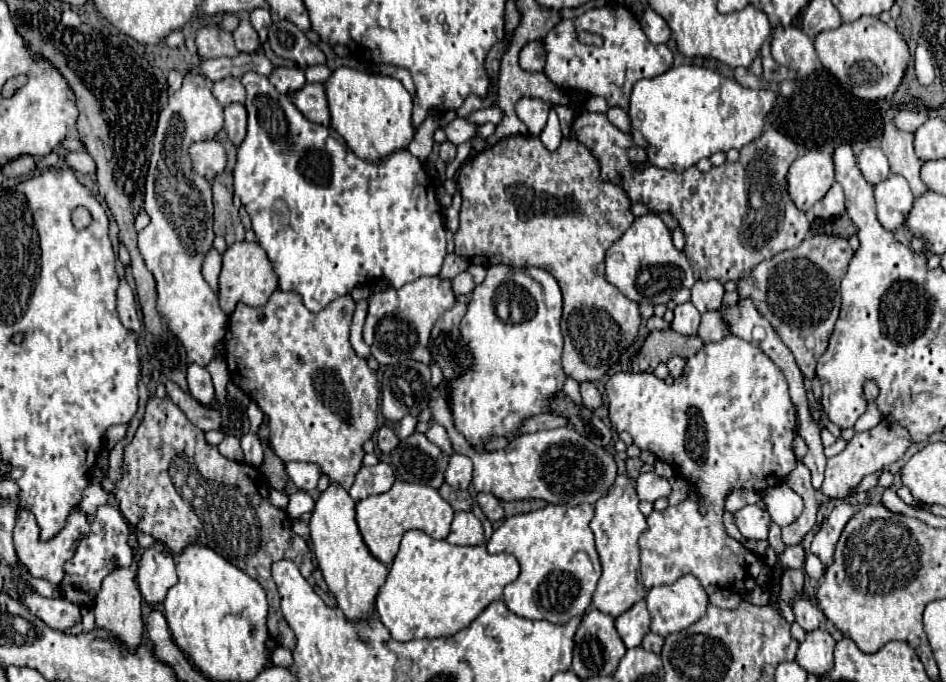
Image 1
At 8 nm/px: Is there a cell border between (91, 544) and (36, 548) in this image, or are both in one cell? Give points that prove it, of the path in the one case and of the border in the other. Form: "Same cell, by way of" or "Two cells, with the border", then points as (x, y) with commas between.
Two cells, with the border (77, 546), (77, 544), (90, 532), (90, 517)

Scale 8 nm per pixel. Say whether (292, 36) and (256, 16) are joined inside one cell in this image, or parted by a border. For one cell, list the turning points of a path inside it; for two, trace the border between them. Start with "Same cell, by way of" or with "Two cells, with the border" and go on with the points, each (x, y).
Two cells, with the border (267, 41), (268, 31), (269, 28), (272, 26), (274, 18)

